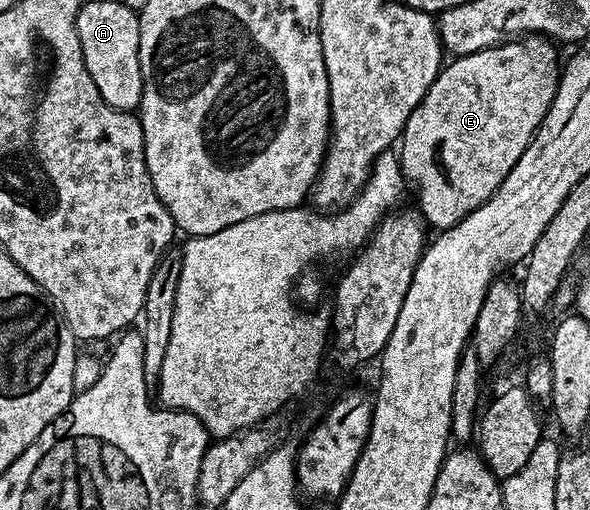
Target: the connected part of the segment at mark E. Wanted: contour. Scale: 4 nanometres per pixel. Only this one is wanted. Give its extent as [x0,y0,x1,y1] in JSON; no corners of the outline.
[397,36,561,231]

